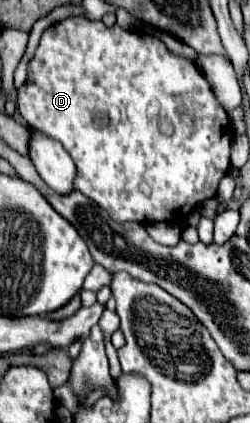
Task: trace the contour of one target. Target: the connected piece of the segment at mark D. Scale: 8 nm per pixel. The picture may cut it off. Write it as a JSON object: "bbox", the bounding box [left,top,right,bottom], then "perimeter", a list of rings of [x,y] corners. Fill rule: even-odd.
{"bbox":[17,16,231,224],"perimeter":[[[71,16],[65,18],[53,26],[49,26],[41,42],[37,46],[37,52],[33,60],[29,62],[27,70],[27,80],[25,84],[17,90],[17,108],[21,116],[27,120],[27,124],[51,138],[57,138],[63,148],[69,152],[77,166],[77,176],[75,176],[75,188],[83,192],[87,198],[91,198],[95,204],[99,204],[115,222],[129,222],[137,220],[141,224],[151,224],[151,222],[183,222],[187,214],[191,214],[201,202],[207,198],[213,198],[217,192],[219,180],[229,172],[231,162],[229,162],[229,144],[231,144],[231,120],[223,106],[213,98],[213,90],[209,90],[209,82],[205,76],[197,70],[195,64],[185,62],[185,58],[177,58],[175,54],[169,54],[167,46],[153,34],[145,32],[129,32],[119,26],[107,28],[103,22],[93,22],[81,16]]]}

